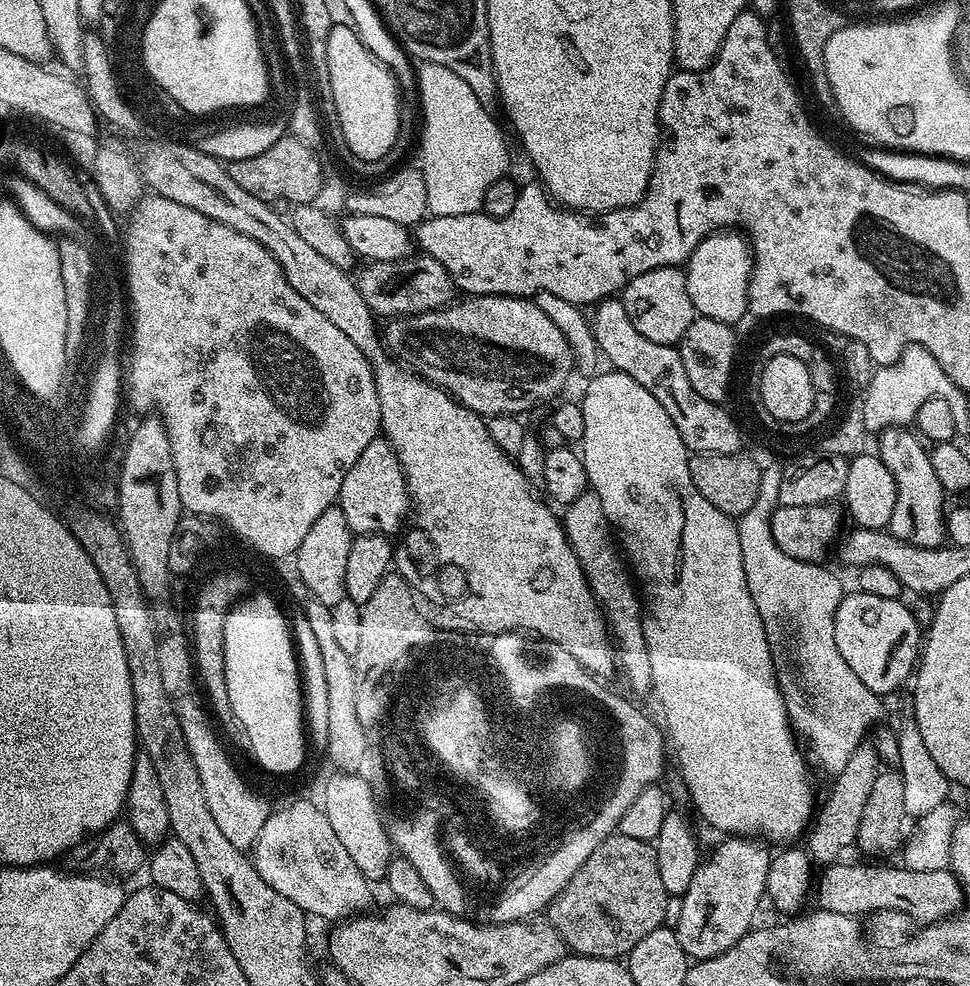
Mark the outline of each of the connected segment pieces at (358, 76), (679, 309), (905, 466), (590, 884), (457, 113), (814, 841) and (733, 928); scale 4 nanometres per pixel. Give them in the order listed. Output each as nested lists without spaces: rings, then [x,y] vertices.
[[[333,24],[329,30],[329,40],[326,42],[326,62],[329,68],[329,80],[327,82],[329,93],[333,100],[332,112],[340,123],[340,136],[349,149],[351,155],[360,160],[376,160],[387,154],[394,146],[399,134],[399,114],[401,109],[396,104],[396,92],[392,92],[392,80],[388,80],[388,72],[372,60],[372,55],[362,46],[362,42],[349,32],[348,26]]]
[[[676,266],[655,268],[638,274],[638,278],[622,289],[622,299],[630,322],[634,322],[634,330],[638,330],[638,334],[650,342],[679,345],[682,334],[686,334],[690,322],[697,317],[686,290],[684,272]]]
[[[907,427],[885,428],[879,433],[878,440],[880,461],[886,470],[890,470],[890,474],[894,474],[898,490],[898,502],[894,502],[894,518],[890,518],[887,531],[894,538],[907,540],[919,548],[941,547],[946,540],[946,493],[942,482],[938,482],[934,475],[932,458],[925,441]]]
[[[617,831],[615,834],[605,838],[598,846],[598,850],[594,850],[594,854],[590,854],[590,858],[586,858],[586,862],[582,862],[578,874],[574,874],[574,878],[570,878],[570,882],[566,882],[566,886],[552,899],[552,903],[548,905],[546,918],[554,926],[554,930],[558,930],[565,949],[569,953],[578,956],[593,956],[603,960],[620,960],[627,957],[628,952],[634,950],[634,946],[638,946],[638,942],[642,942],[642,938],[646,938],[646,934],[650,934],[650,930],[661,927],[665,923],[664,915],[668,912],[668,903],[670,903],[670,897],[666,886],[662,886],[662,878],[658,874],[658,858],[656,857],[655,847],[647,840],[626,838],[626,834]]]
[[[421,63],[415,69],[418,89],[418,108],[424,111],[424,141],[420,144],[419,167],[426,178],[426,202],[428,211],[433,216],[457,216],[479,212],[485,207],[484,199],[488,196],[492,184],[504,176],[508,168],[508,144],[496,125],[496,120],[489,109],[484,108],[474,98],[474,90],[450,70],[437,64]]]
[[[871,742],[859,744],[850,754],[846,766],[835,773],[832,789],[828,792],[828,797],[824,800],[824,805],[819,805],[814,816],[814,826],[809,827],[806,832],[806,851],[817,865],[827,866],[837,863],[840,856],[848,847],[856,844],[856,835],[861,825],[862,810],[865,809],[869,800],[870,790],[873,789],[874,780],[878,778],[882,771],[882,761],[880,755],[874,750]]]
[[[728,836],[694,870],[694,879],[679,897],[680,913],[674,927],[682,950],[693,961],[721,956],[753,927],[752,919],[766,896],[766,878],[772,861],[763,843],[747,836]]]

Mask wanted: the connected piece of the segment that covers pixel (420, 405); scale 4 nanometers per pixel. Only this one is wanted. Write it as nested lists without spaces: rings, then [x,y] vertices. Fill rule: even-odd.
[[[172,140],[152,144],[138,156],[138,167],[145,185],[155,195],[170,198],[170,202],[178,202],[178,206],[190,206],[190,210],[198,210],[198,214],[206,214],[211,220],[222,222],[238,230],[238,234],[246,234],[254,238],[254,242],[266,246],[282,266],[286,282],[290,282],[290,286],[294,286],[294,290],[298,290],[314,310],[322,310],[322,314],[326,314],[326,318],[330,318],[330,322],[334,322],[334,326],[338,326],[338,330],[342,330],[342,334],[362,350],[376,379],[383,439],[392,447],[402,466],[411,511],[414,516],[416,512],[416,524],[428,543],[412,544],[408,548],[408,569],[403,569],[402,575],[410,587],[420,590],[423,586],[424,560],[429,560],[438,571],[449,572],[456,579],[444,588],[444,612],[453,621],[461,619],[468,622],[471,629],[485,633],[519,633],[529,628],[545,636],[548,644],[557,644],[562,646],[562,650],[574,654],[580,665],[593,676],[608,678],[604,676],[617,675],[617,651],[608,622],[566,538],[561,517],[557,513],[555,516],[547,508],[549,505],[532,491],[515,459],[504,452],[494,438],[490,438],[485,417],[462,406],[449,392],[416,375],[389,355],[382,343],[378,324],[376,328],[377,317],[370,306],[366,306],[366,298],[362,298],[355,279],[300,238],[287,215],[279,216],[269,201],[254,198],[254,194],[242,190],[242,186],[230,178],[227,167],[210,154],[203,153],[199,146],[192,145],[191,148]]]

